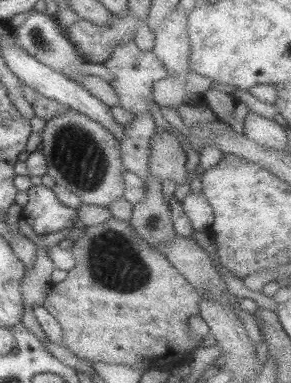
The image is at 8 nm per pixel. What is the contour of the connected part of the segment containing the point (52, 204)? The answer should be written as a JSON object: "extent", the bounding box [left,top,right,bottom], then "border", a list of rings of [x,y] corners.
{"extent":[20,184,75,235],"border":[[[38,184],[27,192],[27,203],[21,208],[20,217],[26,220],[36,234],[45,235],[60,231],[75,223],[75,209],[64,206],[51,188]]]}

